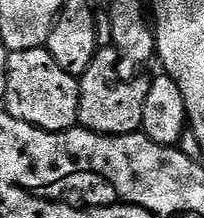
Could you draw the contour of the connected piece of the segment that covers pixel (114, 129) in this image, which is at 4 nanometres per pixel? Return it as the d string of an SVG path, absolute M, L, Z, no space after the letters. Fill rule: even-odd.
M112 46L98 50L97 56L87 65L87 73L79 77L81 96L79 97L80 126L97 135L131 135L141 131L143 121L143 101L150 85L148 78L134 77L122 79L119 60Z

